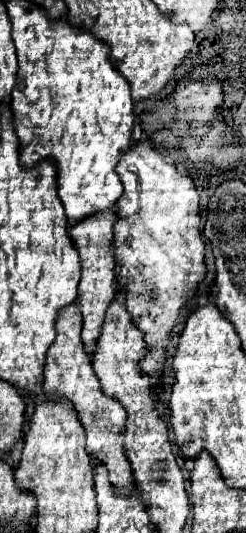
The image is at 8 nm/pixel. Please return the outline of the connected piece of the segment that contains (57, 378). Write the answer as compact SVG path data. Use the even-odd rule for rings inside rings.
M72 303L66 309L62 309L62 315L58 317L56 341L48 349L42 391L46 399L64 397L74 405L78 413L78 421L82 423L86 431L86 453L92 459L106 465L110 483L114 487L114 495L128 495L134 487L134 477L132 477L130 463L122 449L122 431L124 431L126 411L120 407L116 399L102 395L100 381L94 375L94 369L90 367L90 357L84 353L80 329L82 329L82 315L78 311L78 303Z

